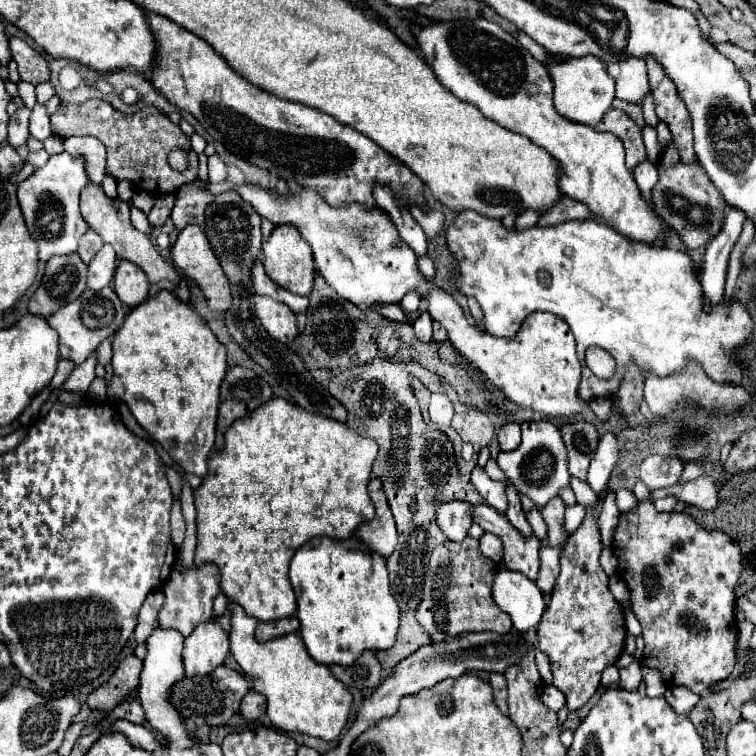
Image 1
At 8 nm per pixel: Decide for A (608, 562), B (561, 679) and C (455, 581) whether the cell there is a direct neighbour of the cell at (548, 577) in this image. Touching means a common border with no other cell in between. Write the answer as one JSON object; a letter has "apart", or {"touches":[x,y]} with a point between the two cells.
{"A":"apart","B":{"touches":[559,572]},"C":"apart"}

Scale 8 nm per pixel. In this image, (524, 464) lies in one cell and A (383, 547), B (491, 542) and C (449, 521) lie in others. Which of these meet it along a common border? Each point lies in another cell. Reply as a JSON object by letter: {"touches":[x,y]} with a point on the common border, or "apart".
{"A":"apart","B":"apart","C":"apart"}

